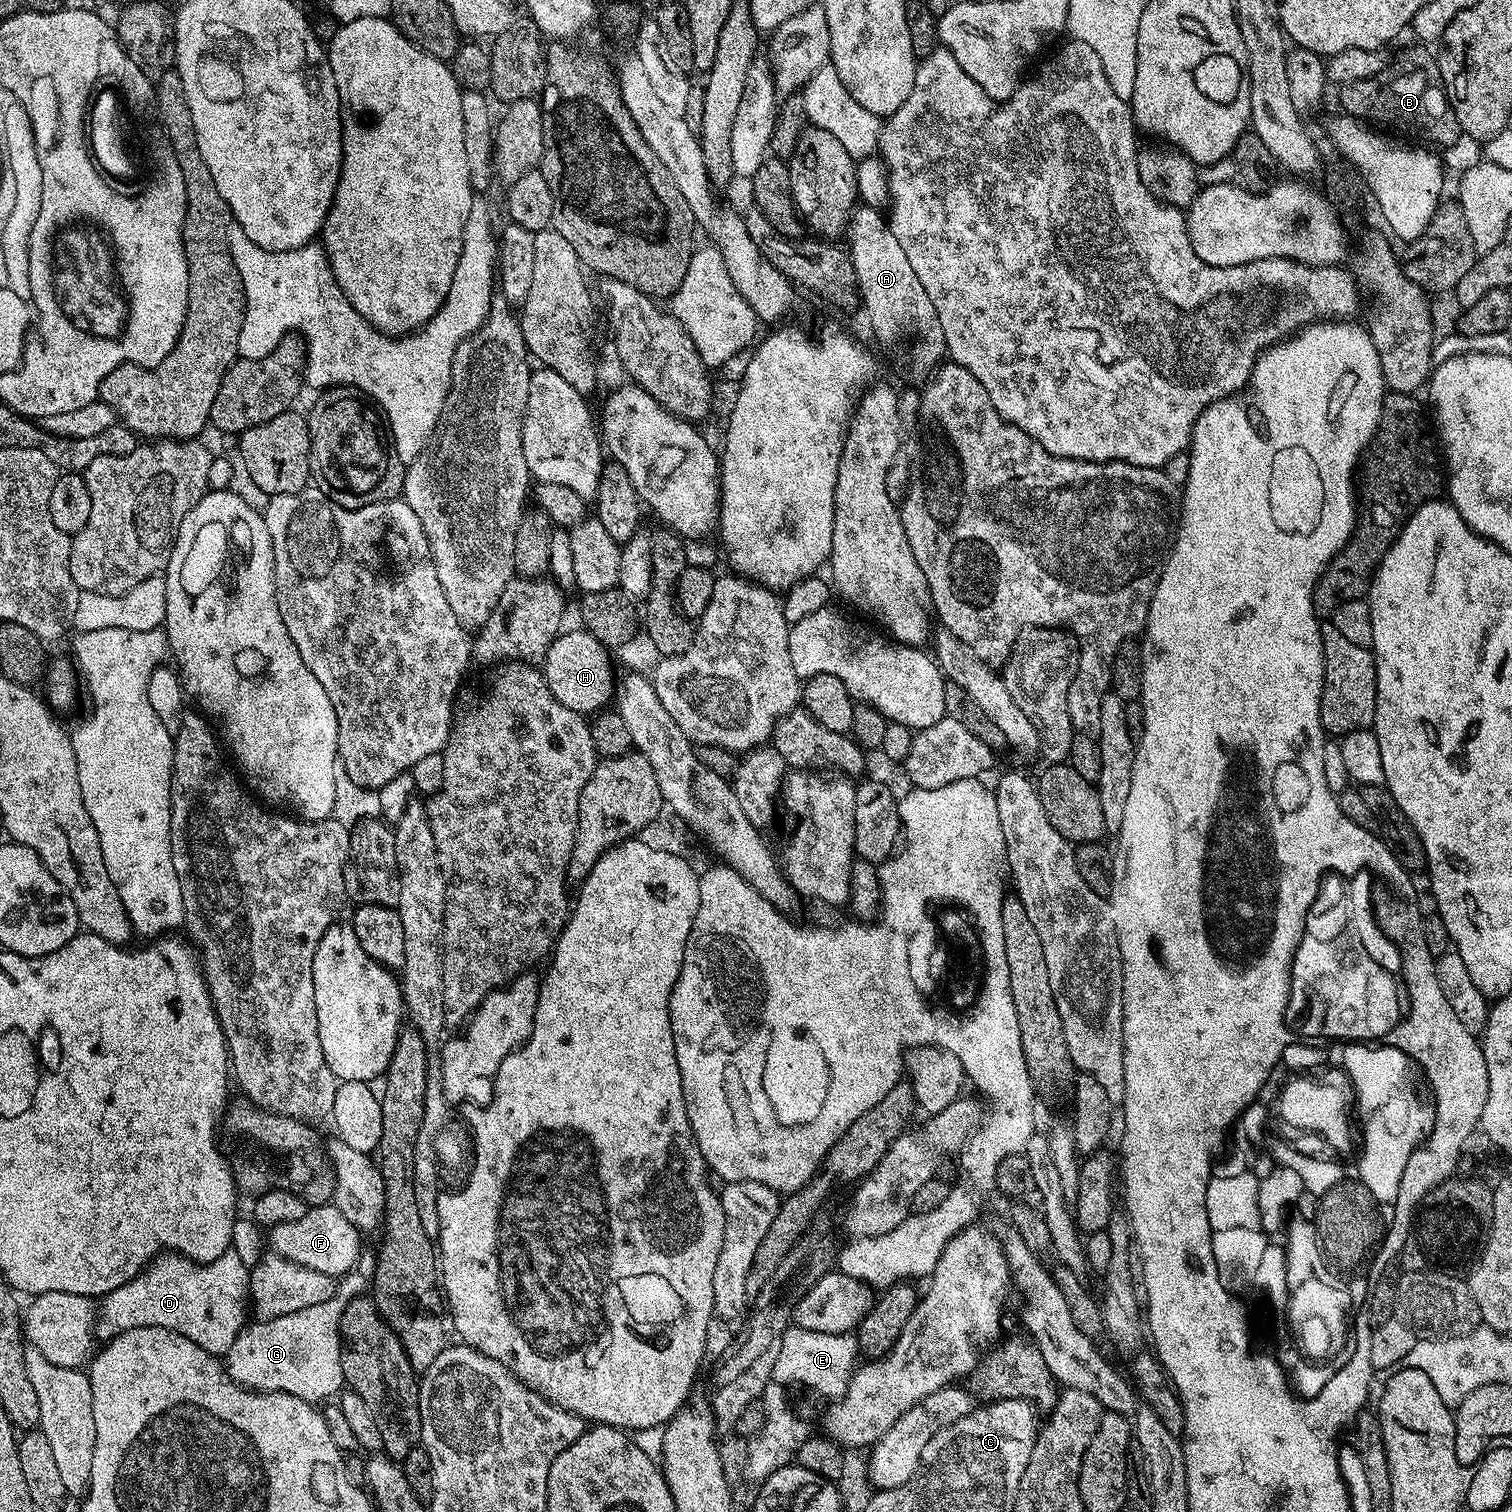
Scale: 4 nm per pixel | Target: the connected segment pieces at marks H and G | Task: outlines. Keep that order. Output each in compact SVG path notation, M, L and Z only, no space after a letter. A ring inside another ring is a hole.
M583 628L563 631L548 647L542 661L548 689L564 706L580 715L603 711L611 703L616 686L615 679L612 680L610 656L609 649Z
M360 1271L339 1277L336 1294L326 1298L326 1302L318 1302L318 1306L306 1306L306 1310L294 1310L294 1314L243 1327L226 1355L229 1378L253 1392L285 1392L313 1406L319 1405L319 1400L335 1397L345 1387L340 1357L342 1310L370 1284L369 1273Z

